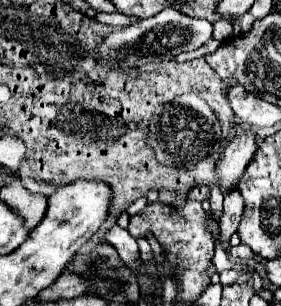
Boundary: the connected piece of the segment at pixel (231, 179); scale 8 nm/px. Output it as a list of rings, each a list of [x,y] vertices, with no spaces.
[[[240,134],[236,136],[224,150],[224,156],[218,164],[218,176],[226,190],[234,188],[238,178],[244,174],[246,164],[252,160],[256,152],[256,136],[254,134]]]

